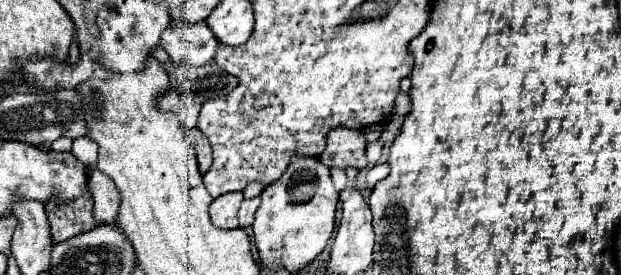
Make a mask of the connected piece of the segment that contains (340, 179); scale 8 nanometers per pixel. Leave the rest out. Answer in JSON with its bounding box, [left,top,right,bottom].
[330,168,348,192]

